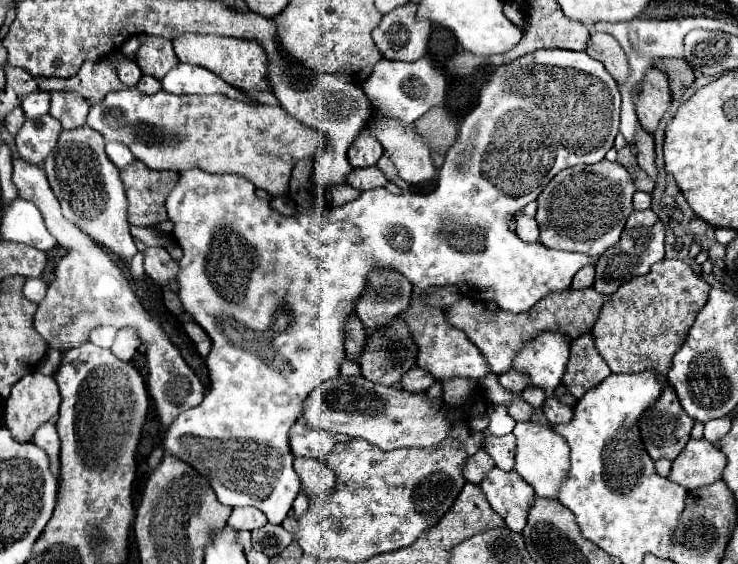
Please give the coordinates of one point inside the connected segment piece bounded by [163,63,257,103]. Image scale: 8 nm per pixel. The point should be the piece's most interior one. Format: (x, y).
(190, 79)

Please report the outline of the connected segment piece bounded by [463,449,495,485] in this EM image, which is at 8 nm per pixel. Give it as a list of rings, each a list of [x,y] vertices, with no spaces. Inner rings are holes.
[[[481,449],[481,451],[477,451],[473,457],[467,459],[467,465],[465,465],[465,469],[463,469],[463,475],[465,475],[465,479],[467,479],[469,483],[479,485],[479,483],[483,481],[485,473],[487,473],[491,467],[495,467],[495,465],[493,465],[493,459]]]

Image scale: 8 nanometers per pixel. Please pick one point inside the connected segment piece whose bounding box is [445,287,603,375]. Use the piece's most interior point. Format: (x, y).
(499, 337)

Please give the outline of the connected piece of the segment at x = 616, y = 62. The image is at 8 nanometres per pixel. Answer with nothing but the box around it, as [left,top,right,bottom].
[587,33,631,85]

